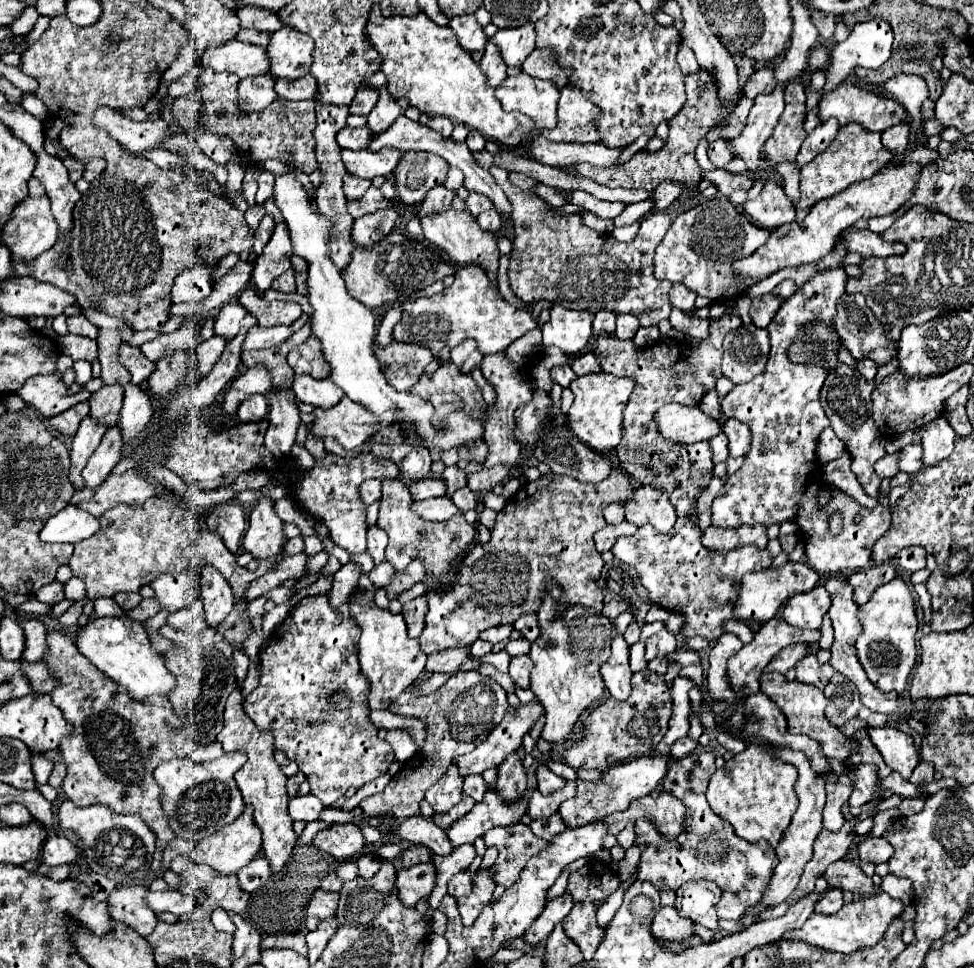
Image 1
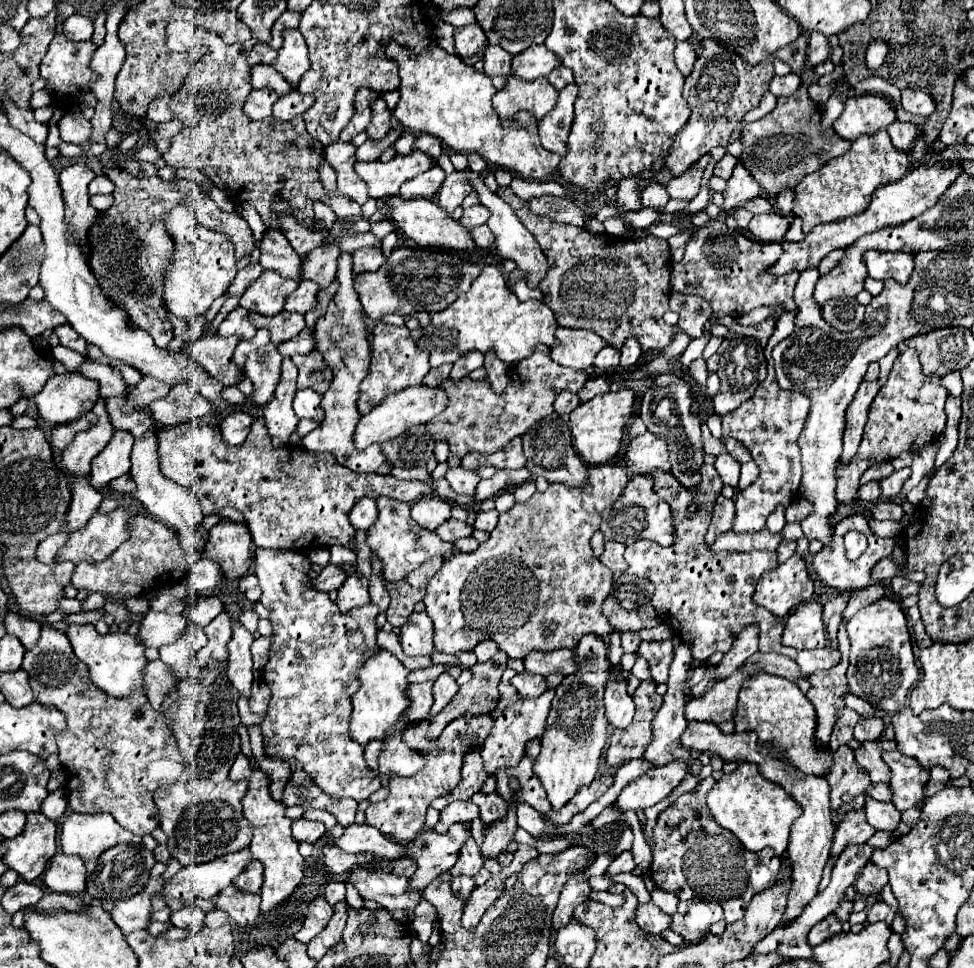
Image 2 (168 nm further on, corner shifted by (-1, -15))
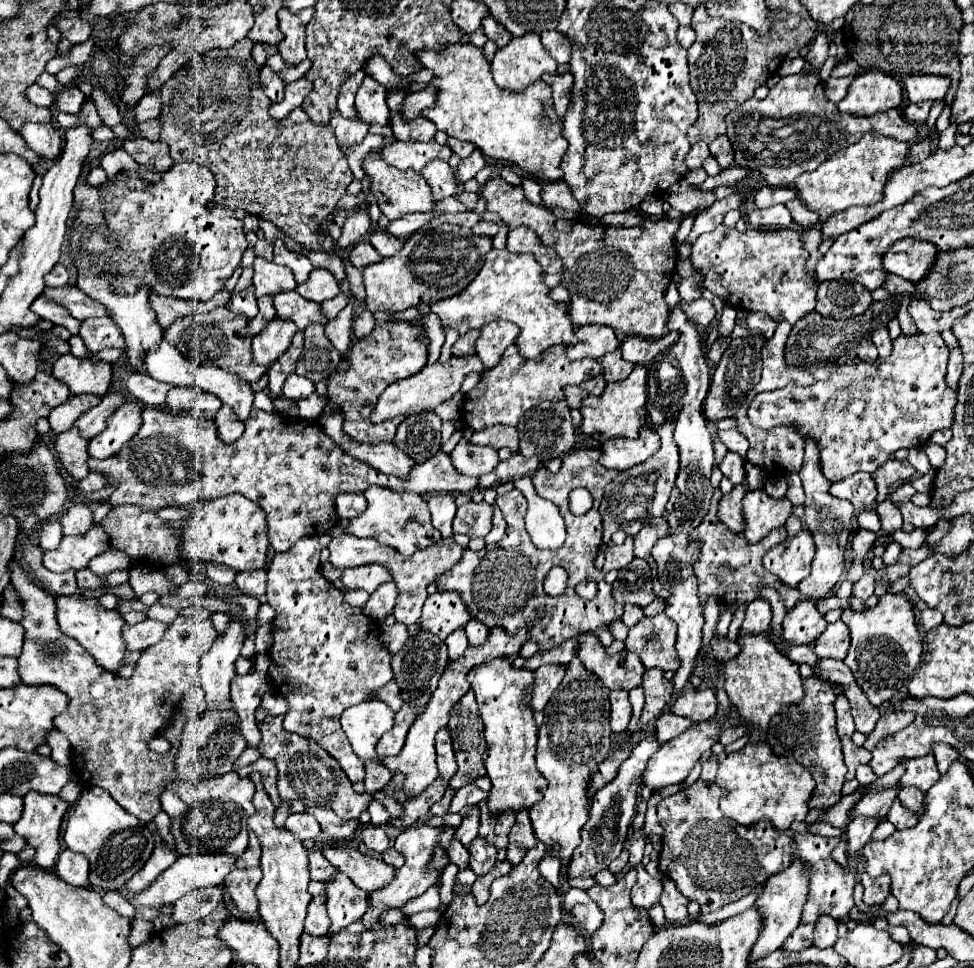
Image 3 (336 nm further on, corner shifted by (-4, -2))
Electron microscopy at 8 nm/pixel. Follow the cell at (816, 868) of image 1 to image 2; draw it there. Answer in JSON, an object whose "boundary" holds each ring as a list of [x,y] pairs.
{"boundary":[[[850,810],[848,816],[836,826],[836,834],[834,834],[834,846],[832,846],[832,862],[836,864],[838,856],[842,854],[842,850],[850,844],[864,844],[876,830],[866,822],[866,818],[862,816],[862,810]]]}

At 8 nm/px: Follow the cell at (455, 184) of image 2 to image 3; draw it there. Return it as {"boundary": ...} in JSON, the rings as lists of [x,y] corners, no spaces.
{"boundary":[[[473,151],[469,157],[461,159],[459,167],[457,167],[457,179],[459,183],[465,183],[469,179],[473,179],[477,175],[477,171],[481,171],[485,167],[485,159],[483,159],[483,153],[481,151]]]}

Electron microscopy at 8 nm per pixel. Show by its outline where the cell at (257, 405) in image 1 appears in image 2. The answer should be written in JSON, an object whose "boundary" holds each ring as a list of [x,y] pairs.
{"boundary":[[[238,410],[238,412],[230,414],[230,416],[220,424],[220,428],[222,428],[222,434],[224,434],[226,442],[228,442],[228,444],[232,444],[232,446],[242,444],[242,442],[246,440],[246,436],[250,434],[252,420],[254,420],[254,418],[252,418],[252,414],[242,412],[242,410]]]}

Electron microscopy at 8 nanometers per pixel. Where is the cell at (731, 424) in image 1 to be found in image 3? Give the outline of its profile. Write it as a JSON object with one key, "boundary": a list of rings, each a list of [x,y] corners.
{"boundary":[[[729,429],[729,431],[719,431],[719,439],[721,443],[725,443],[725,447],[729,451],[737,451],[741,457],[747,455],[747,447],[749,447],[749,441],[745,439],[745,435],[737,429]]]}

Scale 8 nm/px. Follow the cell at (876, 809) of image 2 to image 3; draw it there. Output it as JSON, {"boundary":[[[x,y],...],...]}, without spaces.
{"boundary":[[[899,801],[893,803],[893,807],[889,809],[889,815],[887,815],[887,821],[895,825],[895,829],[911,829],[913,825],[919,823],[919,815],[905,809]]]}

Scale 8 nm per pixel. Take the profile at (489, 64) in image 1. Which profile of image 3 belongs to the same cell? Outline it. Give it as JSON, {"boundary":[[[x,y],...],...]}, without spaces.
{"boundary":[[[487,15],[481,27],[485,29],[487,37],[497,43],[497,47],[505,47],[509,43],[509,39],[511,39],[511,33],[493,15]]]}

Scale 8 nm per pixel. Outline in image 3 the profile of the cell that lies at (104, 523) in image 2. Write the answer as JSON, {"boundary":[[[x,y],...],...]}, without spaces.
{"boundary":[[[91,527],[89,535],[85,537],[63,537],[61,545],[53,551],[43,553],[43,567],[55,573],[65,573],[69,569],[85,569],[89,559],[101,555],[109,549],[109,535],[105,529]]]}

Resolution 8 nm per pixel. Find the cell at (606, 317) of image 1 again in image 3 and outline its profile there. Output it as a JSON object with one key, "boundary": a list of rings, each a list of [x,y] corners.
{"boundary":[[[613,351],[613,353],[605,355],[601,359],[601,367],[603,367],[603,377],[607,383],[623,381],[631,373],[631,371],[625,371],[625,361],[621,359],[621,351]]]}

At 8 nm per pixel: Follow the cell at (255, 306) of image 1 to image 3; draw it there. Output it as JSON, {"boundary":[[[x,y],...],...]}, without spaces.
{"boundary":[[[283,291],[273,297],[277,315],[283,319],[293,319],[299,329],[305,329],[311,323],[327,323],[329,319],[321,313],[321,305],[315,301],[303,299],[297,291]]]}

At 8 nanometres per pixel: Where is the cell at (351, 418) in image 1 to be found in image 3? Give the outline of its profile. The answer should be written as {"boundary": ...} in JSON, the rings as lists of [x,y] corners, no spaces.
{"boundary":[[[475,353],[467,355],[467,357],[451,357],[447,363],[425,365],[417,375],[411,375],[409,379],[391,383],[383,391],[383,395],[379,397],[371,419],[373,419],[373,423],[381,423],[381,421],[393,419],[397,415],[415,415],[415,413],[421,413],[421,411],[433,411],[439,403],[451,399],[459,391],[461,383],[465,381],[465,377],[469,373],[481,373],[483,369],[485,367]]]}

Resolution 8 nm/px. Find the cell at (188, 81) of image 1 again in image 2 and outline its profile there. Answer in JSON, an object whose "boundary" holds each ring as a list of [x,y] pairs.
{"boundary":[[[162,96],[162,98],[156,98],[150,106],[148,106],[148,118],[154,120],[154,122],[168,122],[174,118],[174,112],[170,110],[170,102],[172,102],[172,96]]]}

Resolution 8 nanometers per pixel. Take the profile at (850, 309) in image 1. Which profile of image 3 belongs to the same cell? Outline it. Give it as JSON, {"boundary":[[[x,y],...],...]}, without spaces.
{"boundary":[[[845,279],[819,283],[815,311],[821,317],[851,319],[863,315],[871,305],[873,305],[871,293],[861,283],[853,283]]]}

